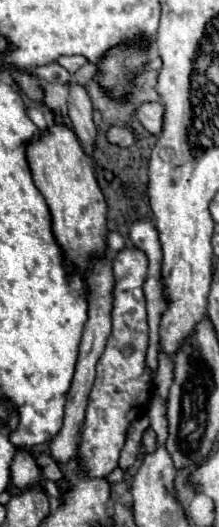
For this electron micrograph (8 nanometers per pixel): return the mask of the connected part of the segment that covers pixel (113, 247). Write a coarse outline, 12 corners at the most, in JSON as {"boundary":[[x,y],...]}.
{"boundary":[[109,232],[109,254],[115,256],[125,248],[119,232]]}

